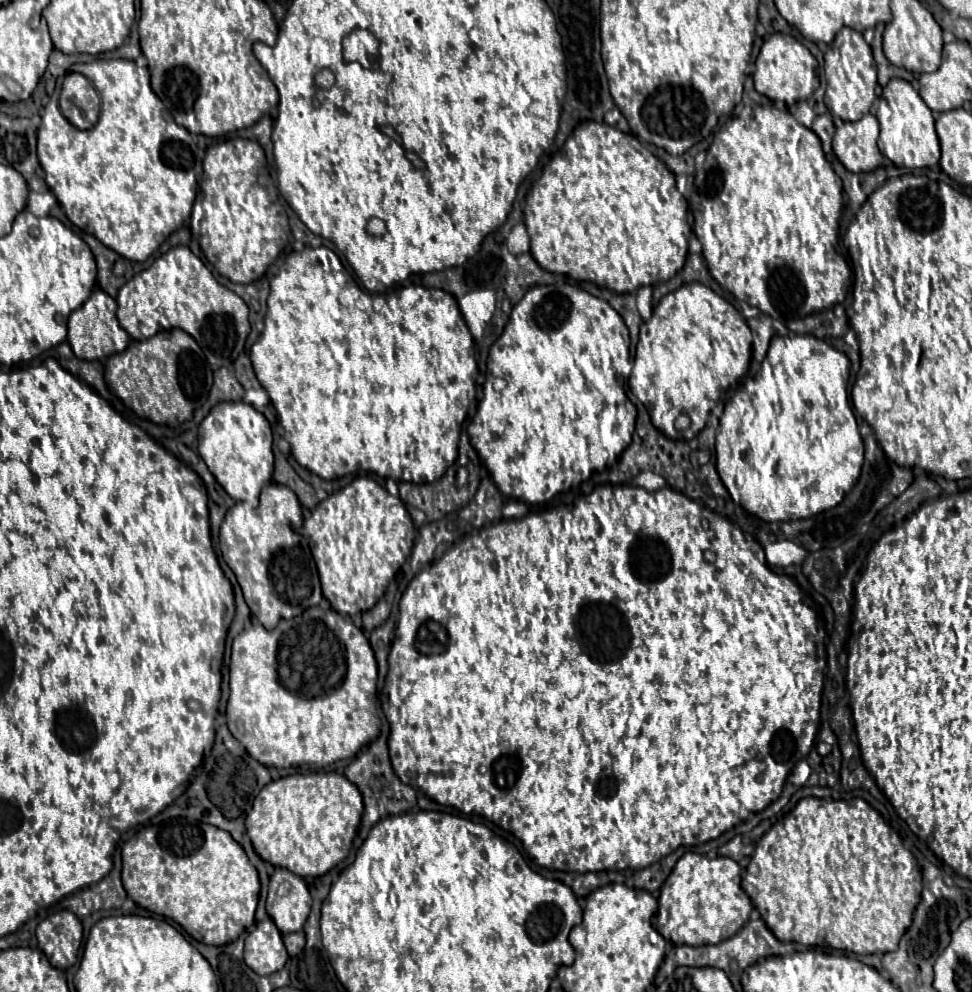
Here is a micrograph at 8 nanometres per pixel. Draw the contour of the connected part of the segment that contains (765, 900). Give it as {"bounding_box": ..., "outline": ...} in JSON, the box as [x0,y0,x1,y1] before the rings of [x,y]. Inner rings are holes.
{"bounding_box":[741,797,923,955],"outline":[[[807,797],[759,839],[741,887],[777,941],[819,947],[829,943],[833,949],[869,955],[895,951],[899,939],[909,929],[923,889],[922,873],[916,871],[921,868],[913,853],[905,849],[902,838],[863,799],[833,801]]]}

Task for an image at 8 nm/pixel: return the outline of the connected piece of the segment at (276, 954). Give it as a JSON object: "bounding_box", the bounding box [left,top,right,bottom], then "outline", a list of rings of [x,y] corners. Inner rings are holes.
{"bounding_box":[245,919,287,975],"outline":[[[271,919],[261,921],[245,939],[245,963],[257,975],[271,975],[283,969],[287,961],[287,949],[283,937]]]}

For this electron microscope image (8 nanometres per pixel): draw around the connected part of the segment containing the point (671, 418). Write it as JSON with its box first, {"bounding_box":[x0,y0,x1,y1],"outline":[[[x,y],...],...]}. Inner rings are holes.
{"bounding_box":[623,283,752,433],"outline":[[[689,283],[689,285],[679,287],[679,289],[673,291],[673,293],[665,295],[665,297],[659,301],[659,305],[653,309],[653,317],[641,325],[639,341],[635,351],[635,361],[633,361],[633,369],[627,379],[629,385],[623,385],[623,389],[625,389],[625,394],[630,401],[631,395],[633,395],[637,401],[641,401],[641,403],[647,407],[649,417],[651,417],[651,423],[655,425],[657,431],[661,431],[661,433],[699,433],[699,431],[704,429],[706,426],[713,405],[717,403],[717,399],[721,397],[721,393],[725,393],[725,391],[729,390],[730,387],[733,387],[733,385],[737,383],[745,373],[747,373],[751,358],[752,332],[751,329],[747,327],[743,315],[741,315],[741,313],[739,313],[739,311],[737,311],[729,301],[725,301],[721,295],[717,295],[717,293],[711,291],[709,287],[705,287],[705,285],[701,285],[701,283]],[[681,413],[685,413],[685,415],[691,419],[691,427],[689,427],[687,431],[677,431],[677,429],[675,429],[675,419],[677,419]]]}

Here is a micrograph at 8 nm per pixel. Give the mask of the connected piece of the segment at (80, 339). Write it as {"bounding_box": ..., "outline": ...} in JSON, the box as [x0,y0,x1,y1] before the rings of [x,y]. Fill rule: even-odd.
{"bounding_box":[67,289,129,361],"outline":[[[97,289],[97,291],[91,293],[91,297],[85,301],[85,305],[81,305],[79,309],[75,309],[69,315],[69,335],[67,335],[67,339],[71,343],[73,353],[79,359],[95,361],[95,359],[119,353],[129,345],[129,335],[119,327],[115,311],[117,311],[115,299],[109,297],[105,291]]]}

